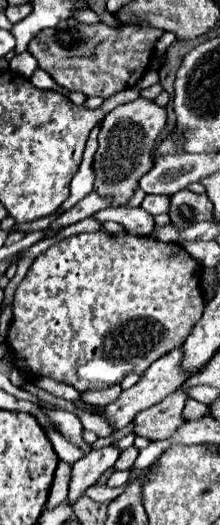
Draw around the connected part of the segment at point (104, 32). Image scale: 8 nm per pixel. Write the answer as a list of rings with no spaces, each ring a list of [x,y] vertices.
[[[77,20],[61,22],[57,28],[39,32],[29,42],[29,52],[37,58],[39,68],[45,70],[59,86],[67,90],[83,92],[85,96],[109,96],[131,88],[147,72],[147,66],[153,56],[153,46],[159,40],[163,30],[159,28],[133,28],[121,26],[111,28],[105,24],[83,24]]]

